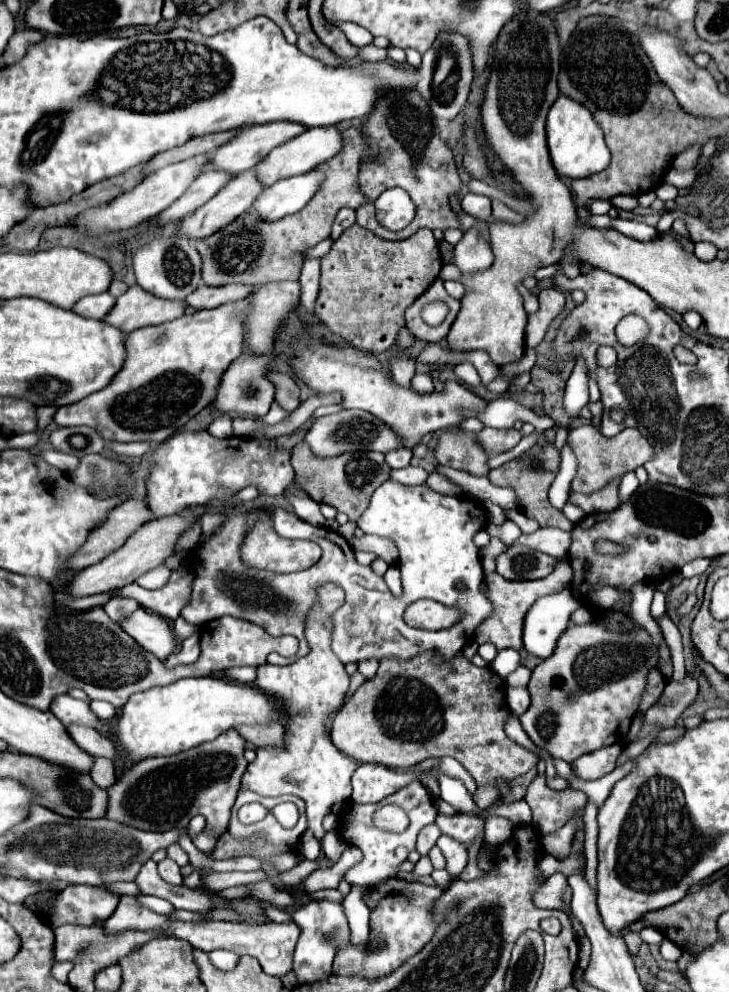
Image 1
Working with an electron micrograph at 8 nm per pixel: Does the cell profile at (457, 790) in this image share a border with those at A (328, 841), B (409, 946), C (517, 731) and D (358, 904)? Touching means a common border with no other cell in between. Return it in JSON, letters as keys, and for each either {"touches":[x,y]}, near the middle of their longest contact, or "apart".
{"A":"apart","B":"apart","C":"apart","D":"apart"}

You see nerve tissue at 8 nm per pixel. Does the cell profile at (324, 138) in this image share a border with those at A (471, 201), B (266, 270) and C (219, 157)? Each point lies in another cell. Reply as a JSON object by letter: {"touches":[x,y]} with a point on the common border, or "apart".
{"A":"apart","B":{"touches":[336,153]},"C":{"touches":[281,145]}}

